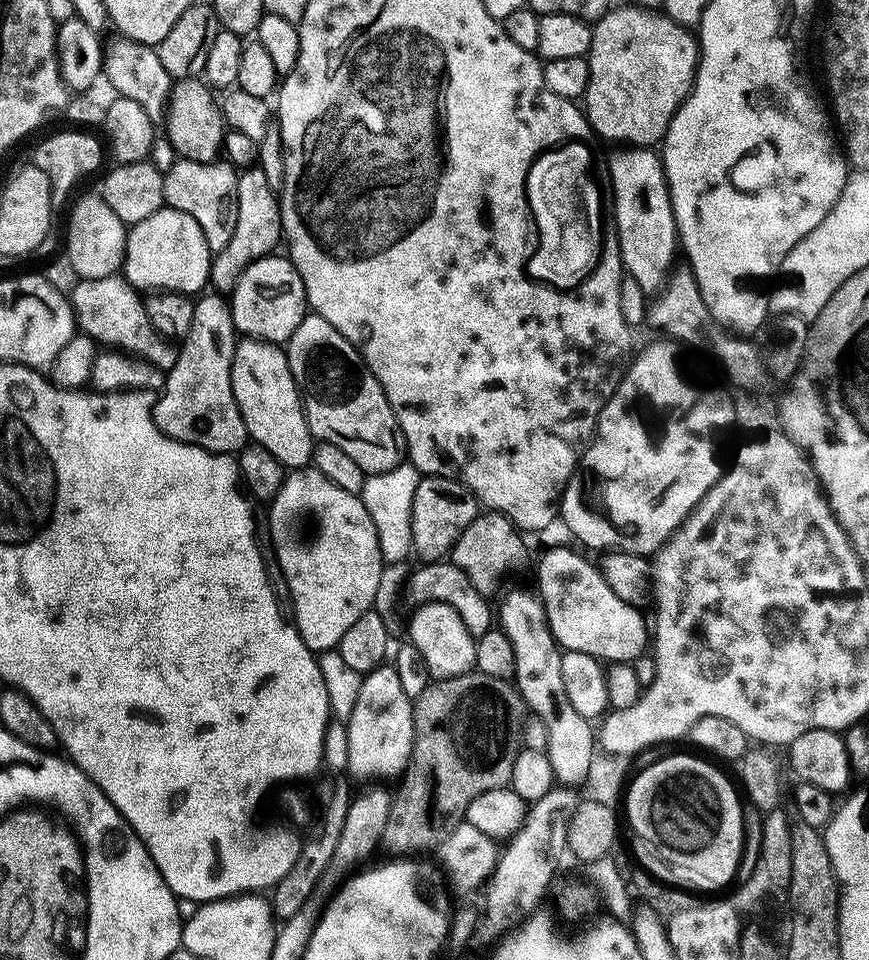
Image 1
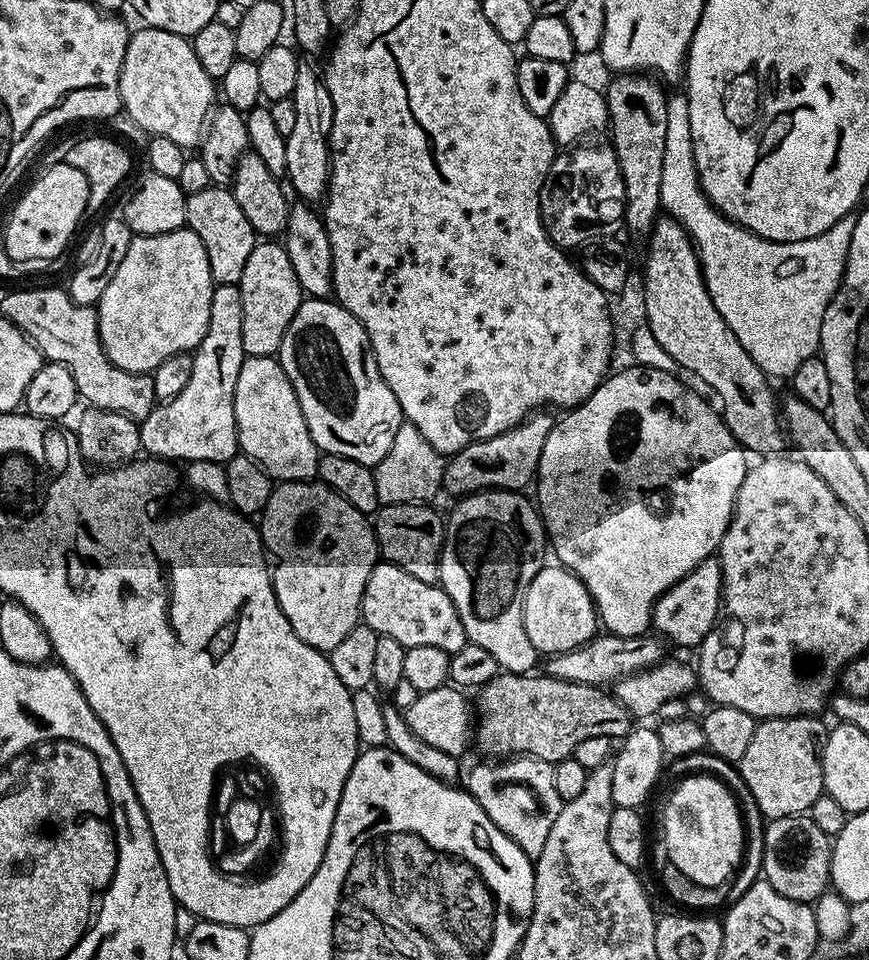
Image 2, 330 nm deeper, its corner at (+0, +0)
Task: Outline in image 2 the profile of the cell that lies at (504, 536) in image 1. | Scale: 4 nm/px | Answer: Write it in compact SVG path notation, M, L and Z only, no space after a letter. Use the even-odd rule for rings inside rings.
M424 502L383 505L374 516L379 555L387 563L406 570L406 574L414 574L414 578L422 578L422 582L435 584L440 579L440 548L444 544L444 525L442 516Z

